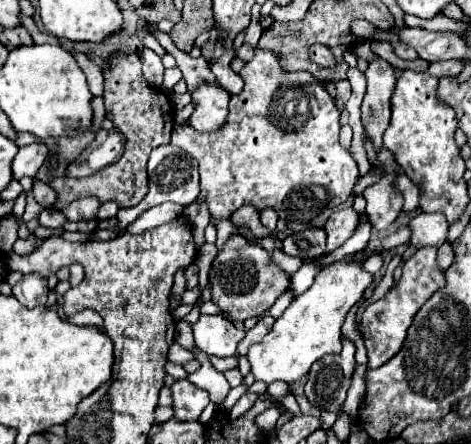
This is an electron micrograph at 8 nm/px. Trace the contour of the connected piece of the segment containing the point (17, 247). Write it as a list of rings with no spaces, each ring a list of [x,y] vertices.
[[[31,233],[27,239],[17,239],[15,245],[13,245],[13,251],[19,253],[19,255],[29,255],[29,253],[33,253],[37,249],[35,243],[37,243],[37,237]]]

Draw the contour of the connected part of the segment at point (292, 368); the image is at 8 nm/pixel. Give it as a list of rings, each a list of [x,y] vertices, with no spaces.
[[[349,257],[323,267],[313,285],[291,301],[291,305],[275,321],[273,329],[263,337],[263,341],[249,347],[249,353],[245,357],[251,363],[255,381],[263,381],[267,385],[273,381],[285,381],[291,385],[305,377],[309,373],[309,367],[325,353],[339,353],[341,325],[349,309],[363,297],[371,281],[373,275],[365,273],[361,269],[361,263]]]

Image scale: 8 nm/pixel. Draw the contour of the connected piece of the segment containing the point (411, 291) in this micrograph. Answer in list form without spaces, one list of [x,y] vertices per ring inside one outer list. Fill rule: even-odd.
[[[425,247],[425,249],[415,251],[415,255],[411,255],[403,265],[401,281],[395,287],[391,287],[383,299],[371,303],[363,311],[361,331],[363,331],[363,341],[365,341],[365,347],[367,347],[367,355],[369,355],[367,365],[371,369],[387,363],[401,349],[401,345],[405,341],[405,335],[407,335],[407,329],[409,329],[417,309],[445,283],[443,271],[439,269],[439,265],[435,261],[435,253],[437,253],[437,249],[433,249],[433,247]]]

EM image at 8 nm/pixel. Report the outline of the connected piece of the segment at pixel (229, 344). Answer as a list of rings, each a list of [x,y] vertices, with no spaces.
[[[201,315],[193,325],[195,345],[207,355],[229,357],[235,355],[237,343],[245,337],[245,331],[237,329],[223,315]]]

